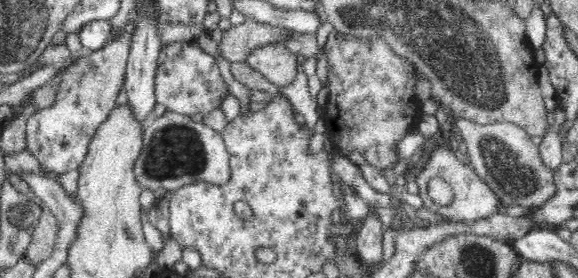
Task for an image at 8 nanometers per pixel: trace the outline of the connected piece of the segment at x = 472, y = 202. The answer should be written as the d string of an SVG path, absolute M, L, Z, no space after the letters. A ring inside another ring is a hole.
M441 137L439 142L433 142L431 146L427 146L427 154L423 155L423 162L419 162L419 166L415 166L415 174L411 174L411 178L415 178L415 186L418 186L419 198L422 198L425 208L434 213L441 212L452 220L460 220L461 222L473 222L479 218L489 218L491 214L500 211L501 202L496 197L496 193L487 186L487 183L474 171L471 165L465 165L455 157L453 145L448 140ZM433 178L442 178L453 191L453 200L451 204L444 206L443 210L429 198L429 180Z

